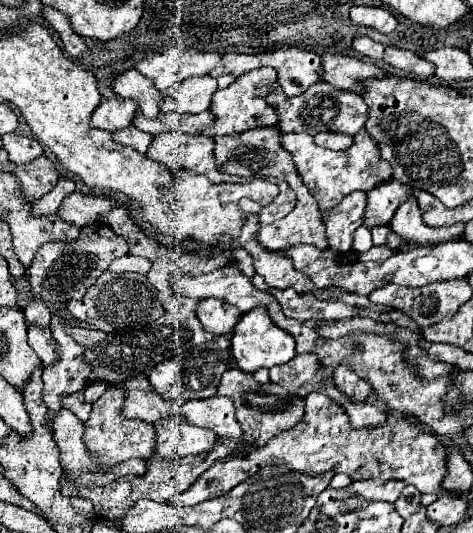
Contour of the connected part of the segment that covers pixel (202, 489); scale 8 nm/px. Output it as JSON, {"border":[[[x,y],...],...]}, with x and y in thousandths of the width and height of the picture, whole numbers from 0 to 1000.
{"border":[[[662,735],[645,747],[649,777],[645,784],[615,807],[594,811],[564,837],[526,841],[522,848],[505,848],[501,856],[459,867],[446,882],[429,886],[400,919],[387,927],[370,927],[357,938],[366,949],[412,949],[421,942],[459,934],[480,927],[493,912],[531,897],[543,882],[569,871],[598,871],[611,882],[645,886],[645,889],[691,889],[691,886],[729,886],[746,901],[852,901],[856,908],[882,912],[890,927],[932,923],[932,901],[945,882],[941,874],[941,841],[911,811],[899,811],[860,780],[818,784],[818,799],[789,807],[746,807],[738,795],[734,773],[704,747]]]}

